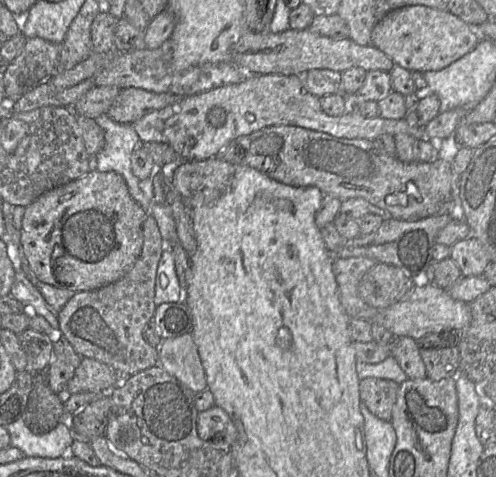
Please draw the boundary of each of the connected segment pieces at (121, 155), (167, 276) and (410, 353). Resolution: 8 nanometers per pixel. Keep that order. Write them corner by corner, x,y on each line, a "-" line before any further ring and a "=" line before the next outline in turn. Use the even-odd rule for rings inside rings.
106,114
95,118
104,131
104,145
92,159
92,168
100,172
113,171
120,174
128,187
131,197
148,213
155,202
145,196
140,189
140,180
131,170
131,156
135,148
142,144
131,124
119,123
=
169,250
162,252
156,272
155,305
163,303
185,303
185,288
180,285
174,256
=
409,336
398,337
390,345
393,357
398,361
409,379
424,379
428,377
417,340

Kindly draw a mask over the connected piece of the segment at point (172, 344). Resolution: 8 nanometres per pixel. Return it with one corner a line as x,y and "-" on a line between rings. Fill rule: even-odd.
192,333
162,340
158,365
194,393
207,389
205,370

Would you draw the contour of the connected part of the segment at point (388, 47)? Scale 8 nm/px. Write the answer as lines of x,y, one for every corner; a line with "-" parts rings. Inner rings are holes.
410,5
386,14
373,28
371,44
409,71
437,71
458,60
480,42
479,33
448,10

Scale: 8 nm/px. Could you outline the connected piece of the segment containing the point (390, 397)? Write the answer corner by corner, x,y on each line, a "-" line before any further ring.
367,377
360,380
360,399
376,417
392,420
392,411
397,402
400,384
393,380

